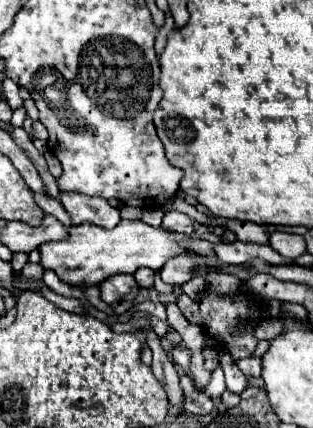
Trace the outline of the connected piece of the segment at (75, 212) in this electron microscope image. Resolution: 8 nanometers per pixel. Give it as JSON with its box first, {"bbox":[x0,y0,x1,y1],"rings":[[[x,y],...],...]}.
{"bbox":[61,194,121,228],"rings":[[[63,194],[61,204],[71,214],[73,224],[97,224],[103,228],[115,228],[121,222],[121,214],[117,208],[109,206],[105,198],[91,198],[79,194]]]}

